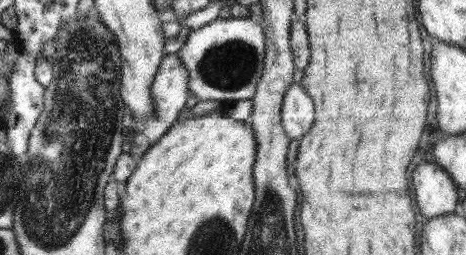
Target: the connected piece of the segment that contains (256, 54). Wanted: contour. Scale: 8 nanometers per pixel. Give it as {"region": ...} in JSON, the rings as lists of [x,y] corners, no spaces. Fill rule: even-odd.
{"region":[[[251,17],[216,18],[214,21],[190,30],[186,42],[176,51],[178,61],[189,74],[189,90],[200,101],[229,101],[236,102],[242,99],[251,99],[254,95],[256,84],[260,80],[265,56],[264,35],[262,25]]]}

